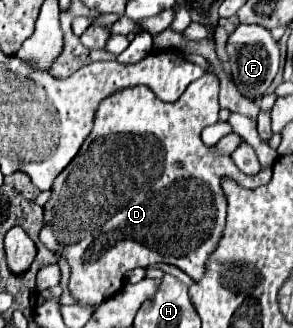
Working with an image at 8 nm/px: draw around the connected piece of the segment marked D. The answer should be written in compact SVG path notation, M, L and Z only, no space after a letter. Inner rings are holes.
M204 74L202 78L198 78L196 82L192 82L186 92L172 104L168 102L162 102L160 98L156 98L152 94L152 90L148 90L146 86L134 86L134 88L126 88L126 90L120 90L112 96L108 96L98 112L96 112L96 118L94 118L94 128L92 128L92 134L86 138L86 142L82 144L78 156L70 162L70 166L66 166L66 170L56 178L54 186L52 186L52 198L48 200L48 204L44 206L44 228L40 232L40 240L42 244L46 244L46 248L50 248L52 252L64 256L68 262L70 262L70 268L72 268L72 278L70 278L70 292L72 296L80 302L80 304L94 304L98 306L104 298L110 298L110 294L116 294L120 288L122 288L122 274L130 268L148 268L150 264L158 264L158 262L164 262L164 264L172 264L176 268L180 268L182 272L186 272L192 280L200 280L204 276L204 262L208 260L208 256L212 254L212 250L216 248L220 236L222 236L222 230L224 230L224 220L226 220L226 196L224 192L220 190L220 178L222 176L228 176L232 180L236 180L240 186L244 188L258 188L258 186L264 186L270 182L272 178L272 166L268 168L262 168L260 174L256 176L246 176L238 170L238 166L234 164L234 160L230 156L224 156L220 154L214 146L206 146L202 140L200 140L200 132L202 128L210 126L210 124L216 124L218 122L218 112L220 112L220 106L218 106L218 78L214 74Z

